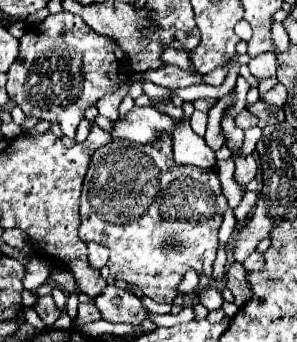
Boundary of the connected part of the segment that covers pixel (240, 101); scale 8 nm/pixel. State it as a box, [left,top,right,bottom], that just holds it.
[230,77,250,117]

